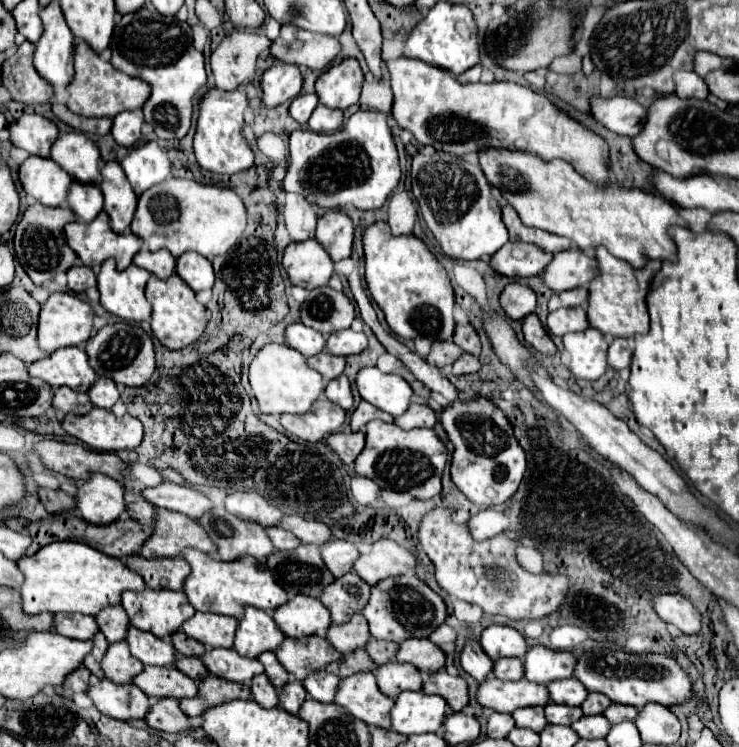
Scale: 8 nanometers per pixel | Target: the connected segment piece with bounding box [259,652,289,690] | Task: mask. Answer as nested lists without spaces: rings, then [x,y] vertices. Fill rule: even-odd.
[[[265,652],[263,656],[259,656],[259,660],[263,662],[263,666],[265,666],[265,674],[269,676],[271,684],[273,684],[277,690],[281,690],[281,686],[285,686],[285,684],[289,682],[289,674],[287,674],[287,670],[279,664],[279,660],[275,658],[273,652]]]

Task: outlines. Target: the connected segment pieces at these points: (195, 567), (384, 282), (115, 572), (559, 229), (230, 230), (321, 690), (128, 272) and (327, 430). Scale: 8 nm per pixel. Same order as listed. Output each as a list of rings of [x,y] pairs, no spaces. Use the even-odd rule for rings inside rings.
[[[185,550],[181,556],[191,564],[191,574],[185,580],[185,594],[199,612],[213,612],[241,618],[245,606],[273,612],[275,606],[283,606],[287,602],[287,592],[281,590],[281,586],[277,586],[265,562],[253,556],[243,556],[233,562],[217,560],[199,550]]]
[[[387,222],[363,230],[365,282],[371,298],[383,310],[389,328],[401,338],[425,336],[429,340],[453,338],[455,294],[447,272],[417,236],[393,236]]]
[[[53,542],[37,554],[21,558],[19,568],[25,574],[25,582],[19,592],[27,614],[79,612],[95,616],[107,606],[121,604],[123,592],[141,592],[147,588],[145,580],[137,572],[129,570],[123,560],[101,554],[99,550],[79,542]]]
[[[485,148],[477,154],[485,178],[503,192],[503,198],[517,210],[525,226],[565,236],[583,252],[605,246],[633,268],[643,268],[645,256],[675,260],[675,242],[667,234],[667,228],[671,224],[685,226],[685,222],[665,198],[641,190],[619,190],[617,186],[599,188],[559,158],[547,162],[537,154],[507,148]]]
[[[169,178],[139,196],[131,232],[137,234],[149,250],[167,248],[175,258],[193,250],[213,260],[237,244],[245,224],[247,214],[243,200],[233,190],[199,184],[195,180]]]
[[[321,670],[321,672],[315,672],[315,674],[307,676],[303,680],[303,686],[311,694],[311,698],[329,704],[329,702],[335,700],[335,692],[337,692],[337,682],[339,680],[341,678],[329,674],[327,670]]]
[[[109,258],[101,264],[97,274],[97,288],[101,292],[101,306],[127,320],[127,322],[145,322],[151,318],[151,306],[145,298],[145,284],[149,272],[131,264],[123,272],[115,268],[115,260]]]
[[[319,398],[305,416],[281,414],[281,426],[305,440],[305,442],[321,442],[333,432],[339,432],[345,422],[345,410],[327,398]]]

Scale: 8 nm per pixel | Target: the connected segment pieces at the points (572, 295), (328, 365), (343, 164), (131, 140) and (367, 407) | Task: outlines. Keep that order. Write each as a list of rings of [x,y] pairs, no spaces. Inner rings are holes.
[[[577,288],[577,290],[567,290],[567,292],[561,292],[561,294],[553,294],[551,300],[549,300],[549,310],[557,310],[557,308],[571,308],[571,306],[587,306],[587,288]]]
[[[319,352],[319,354],[311,356],[311,358],[307,358],[307,364],[309,364],[309,368],[317,370],[325,380],[333,380],[333,378],[337,378],[337,376],[343,374],[345,358]]]
[[[373,110],[355,112],[347,124],[333,134],[315,134],[313,130],[293,130],[289,138],[289,166],[283,178],[285,192],[295,192],[307,198],[317,208],[345,208],[353,206],[359,210],[377,210],[385,204],[387,196],[397,188],[401,178],[397,148],[387,126],[387,114]]]
[[[121,112],[113,118],[111,134],[119,146],[133,146],[141,136],[143,118],[137,112]]]
[[[361,400],[359,406],[357,406],[357,408],[353,410],[353,414],[351,414],[351,422],[349,422],[349,426],[351,426],[353,432],[363,430],[365,424],[367,424],[369,420],[373,420],[373,418],[381,418],[381,420],[385,420],[385,422],[393,422],[393,416],[389,416],[389,414],[385,414],[383,410],[375,408],[373,404]]]

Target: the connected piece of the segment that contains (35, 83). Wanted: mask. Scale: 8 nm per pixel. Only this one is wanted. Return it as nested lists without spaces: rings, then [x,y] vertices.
[[[23,42],[1,68],[3,86],[11,92],[11,98],[21,104],[45,104],[53,96],[53,86],[49,86],[33,66],[33,52],[35,44]]]

